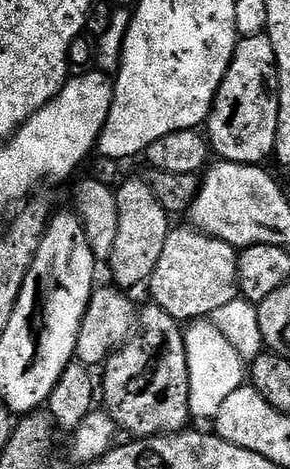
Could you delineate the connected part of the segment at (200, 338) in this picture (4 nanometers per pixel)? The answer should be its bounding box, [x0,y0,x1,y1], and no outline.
[184,321,245,421]

